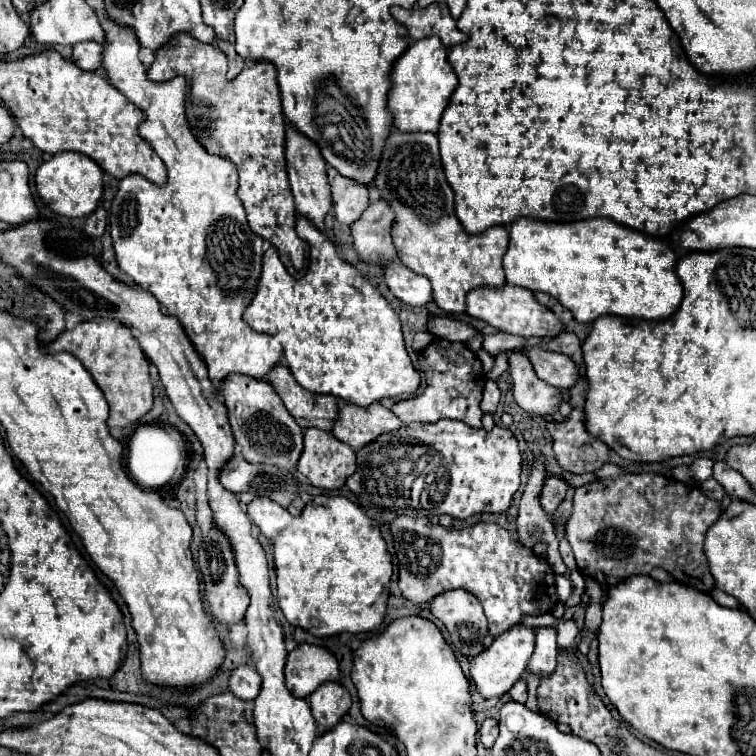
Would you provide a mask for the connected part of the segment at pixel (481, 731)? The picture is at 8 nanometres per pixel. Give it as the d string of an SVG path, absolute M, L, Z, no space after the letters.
M486 718L482 725L478 729L478 739L484 748L492 748L494 746L494 740L498 736L498 720L494 718Z

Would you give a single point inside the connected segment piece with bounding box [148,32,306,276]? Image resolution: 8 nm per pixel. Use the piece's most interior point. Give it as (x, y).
(242, 118)

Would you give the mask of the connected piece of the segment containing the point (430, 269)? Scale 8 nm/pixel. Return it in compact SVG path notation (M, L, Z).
M392 130L384 142L384 150L380 156L380 164L378 164L378 172L376 172L376 180L372 182L372 188L380 194L382 200L388 202L388 206L396 214L396 220L392 226L392 238L402 264L412 272L426 276L432 282L434 302L442 310L460 314L464 312L464 304L466 304L464 298L468 290L476 286L496 288L506 282L504 270L502 270L502 256L508 246L508 232L504 226L490 226L480 234L468 234L464 226L458 222L454 214L454 192L444 178L444 168L438 152L438 138L434 132L394 132Z

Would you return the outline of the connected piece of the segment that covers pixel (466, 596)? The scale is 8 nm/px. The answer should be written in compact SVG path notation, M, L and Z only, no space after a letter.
M462 588L438 594L430 602L430 610L450 632L450 642L456 650L470 658L480 654L488 634L488 622L474 594Z

